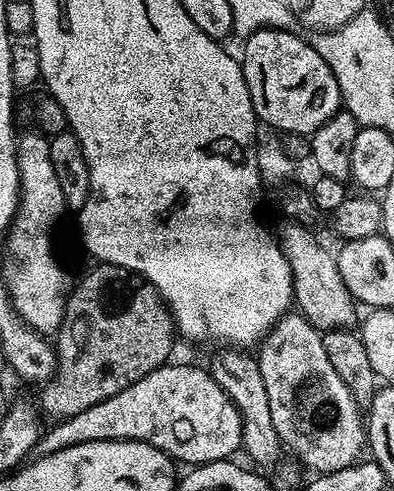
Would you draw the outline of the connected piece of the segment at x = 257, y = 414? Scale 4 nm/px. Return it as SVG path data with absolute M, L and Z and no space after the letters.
M225 347L217 352L221 353L214 355L211 372L215 383L223 387L223 391L231 399L231 403L235 403L241 416L243 453L254 461L252 462L254 466L273 464L276 466L277 456L283 453L283 446L275 431L275 423L271 423L271 402L267 399L267 387L263 387L263 375L257 366L256 356L252 352L242 351L237 347Z

